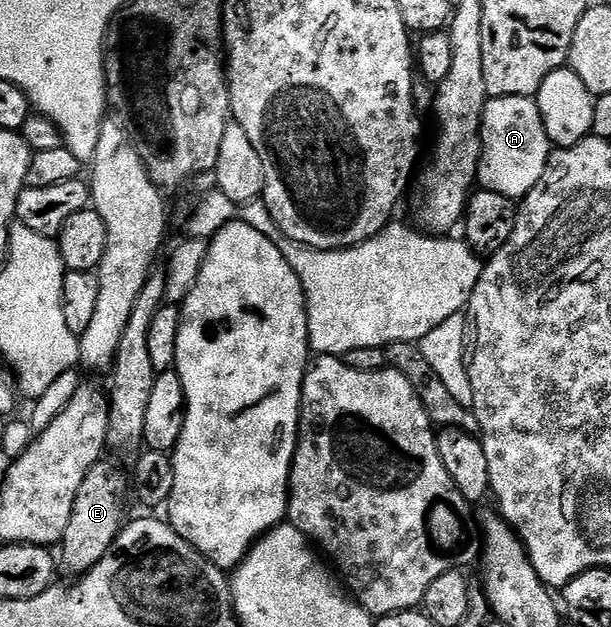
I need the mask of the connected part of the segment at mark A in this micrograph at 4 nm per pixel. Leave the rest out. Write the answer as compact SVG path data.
M493 97L484 105L484 118L480 124L480 163L478 181L490 191L498 191L498 195L506 195L513 199L522 199L542 179L542 171L546 171L546 163L550 152L550 142L546 135L546 127L542 123L540 108L531 97Z

